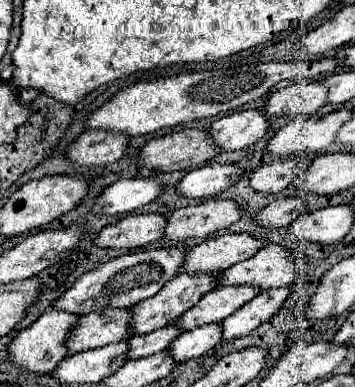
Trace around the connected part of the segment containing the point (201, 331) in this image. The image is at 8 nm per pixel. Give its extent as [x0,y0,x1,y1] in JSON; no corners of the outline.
[165,323,221,363]

